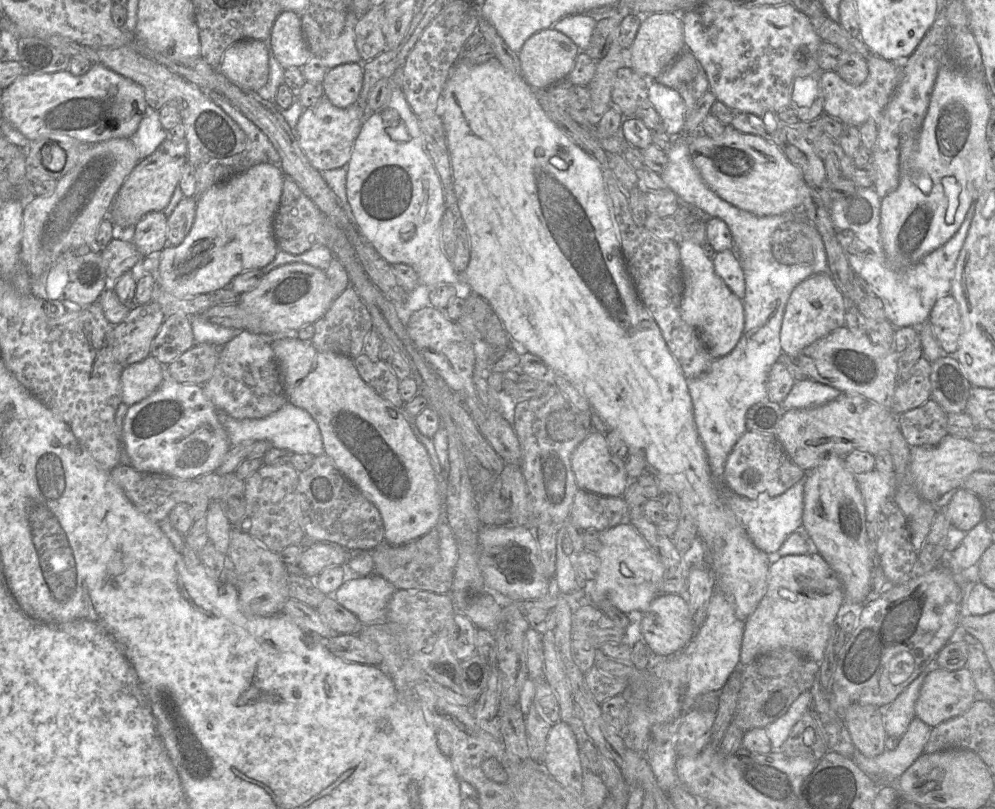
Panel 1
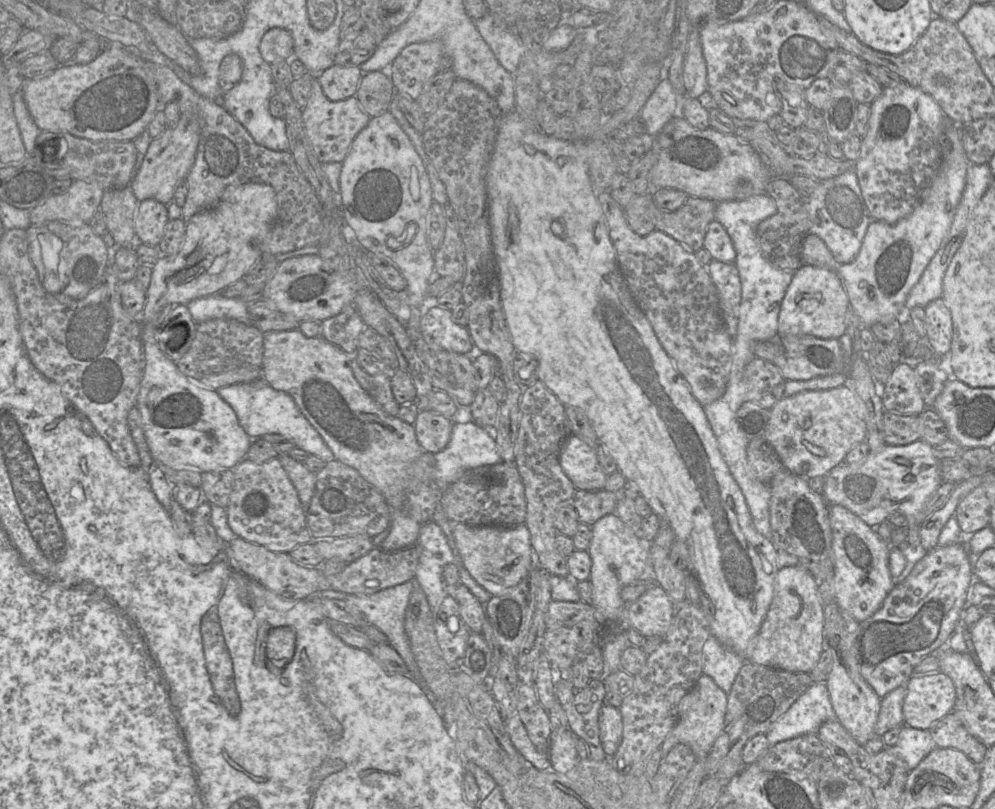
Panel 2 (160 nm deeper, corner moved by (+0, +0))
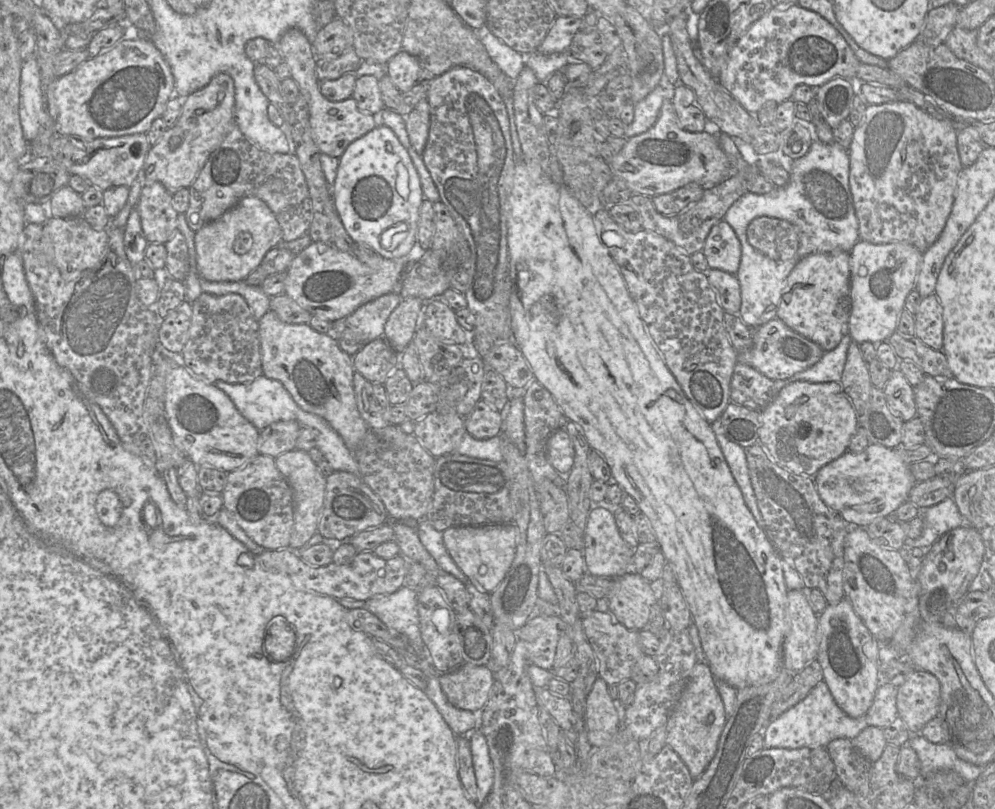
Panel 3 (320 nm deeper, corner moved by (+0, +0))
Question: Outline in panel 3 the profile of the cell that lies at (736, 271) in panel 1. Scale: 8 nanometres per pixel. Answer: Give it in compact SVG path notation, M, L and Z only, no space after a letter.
M708 269L710 285L717 293L718 301L725 312L738 314L741 307L741 288L736 275L719 269Z

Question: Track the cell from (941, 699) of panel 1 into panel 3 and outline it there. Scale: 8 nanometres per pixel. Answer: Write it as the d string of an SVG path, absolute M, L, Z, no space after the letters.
M914 670L904 683L898 686L898 716L912 735L920 733L925 724L939 715L940 702L940 682L928 671Z

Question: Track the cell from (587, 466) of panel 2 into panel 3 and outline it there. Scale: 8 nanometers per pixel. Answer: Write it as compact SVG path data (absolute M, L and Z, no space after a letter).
M558 429L550 435L546 443L547 459L562 476L567 476L573 466L575 450L565 429Z

